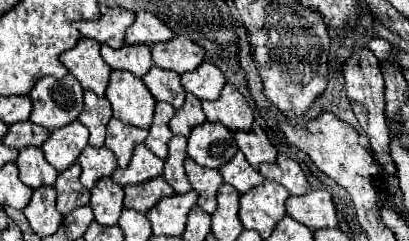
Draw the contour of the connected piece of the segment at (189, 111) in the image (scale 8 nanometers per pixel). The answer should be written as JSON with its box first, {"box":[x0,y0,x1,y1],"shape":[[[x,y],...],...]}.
{"box":[169,93,205,137],"shape":[[[187,93],[185,105],[179,111],[175,111],[173,119],[169,121],[169,127],[175,135],[187,137],[191,133],[191,129],[195,125],[201,125],[203,121],[205,121],[205,113],[201,109],[201,101],[193,93]]]}

